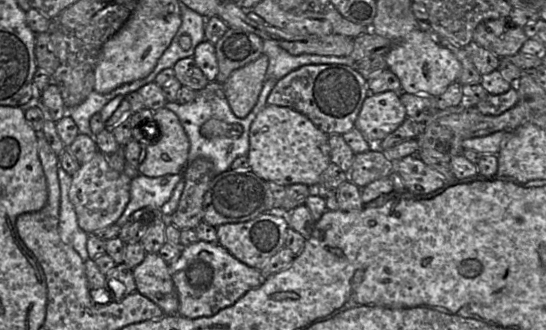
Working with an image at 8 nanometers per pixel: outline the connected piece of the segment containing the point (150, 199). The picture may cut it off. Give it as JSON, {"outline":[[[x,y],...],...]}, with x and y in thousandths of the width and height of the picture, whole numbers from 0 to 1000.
{"outline":[[[333,524],[269,536],[258,527],[240,539],[238,606],[212,679],[222,691],[249,636],[264,627],[293,633],[313,597]]]}

